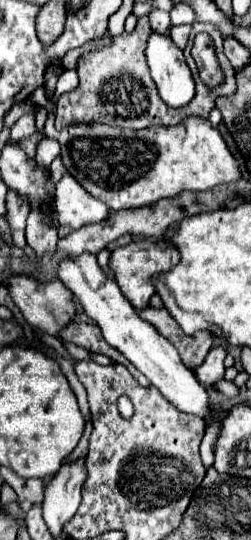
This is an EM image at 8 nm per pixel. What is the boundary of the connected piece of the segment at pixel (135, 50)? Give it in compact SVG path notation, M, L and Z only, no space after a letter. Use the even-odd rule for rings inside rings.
M141 16L131 34L123 32L123 34L113 38L113 44L109 48L103 48L103 50L97 50L97 52L91 52L91 54L83 54L83 58L79 60L79 66L77 66L79 86L71 92L61 94L59 100L57 100L57 118L55 118L55 128L57 130L61 130L69 124L87 124L87 126L89 124L95 124L95 126L109 124L109 126L117 126L117 128L139 128L141 130L141 128L147 128L147 126L153 126L153 124L177 124L185 116L191 116L191 114L207 118L211 108L215 106L217 96L235 92L235 70L231 68L229 60L223 54L221 34L215 30L215 26L195 22L195 28L191 30L191 36L189 36L189 42L187 42L187 48L185 48L185 58L187 58L189 68L193 72L193 78L195 78L195 84L197 84L197 94L183 108L167 106L159 98L157 86L155 86L153 78L149 76L147 62L145 62L145 56L143 56L149 32L151 32L151 26L147 22L147 16ZM197 32L205 32L213 38L215 56L217 56L217 62L219 62L219 66L225 74L225 82L221 82L215 88L209 88L205 82L201 82L195 60L191 58L193 38L195 38Z

